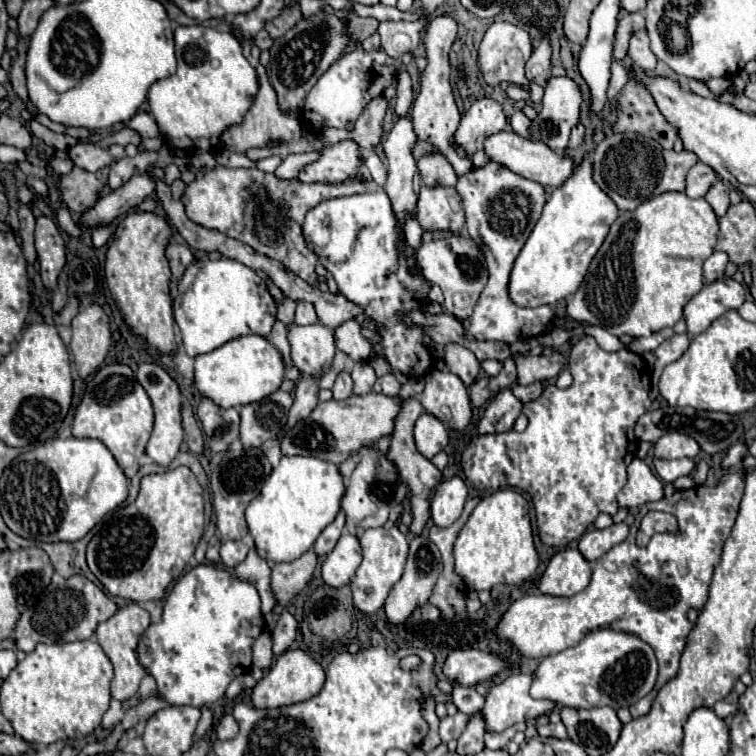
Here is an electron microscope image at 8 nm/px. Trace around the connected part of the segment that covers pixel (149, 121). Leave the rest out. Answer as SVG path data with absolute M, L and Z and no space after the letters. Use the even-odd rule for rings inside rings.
M145 111L136 113L128 128L138 132L142 138L163 137L152 116Z

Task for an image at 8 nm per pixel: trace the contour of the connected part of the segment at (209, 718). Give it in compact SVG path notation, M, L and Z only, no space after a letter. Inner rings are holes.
M203 707L201 708L201 718L198 722L195 734L198 738L202 738L206 732L211 728L213 723L213 713L210 709Z

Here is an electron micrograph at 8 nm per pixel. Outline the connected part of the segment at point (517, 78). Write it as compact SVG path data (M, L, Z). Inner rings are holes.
M493 22L481 40L477 56L481 76L489 86L497 86L501 82L511 82L519 86L529 84L527 78L523 76L523 62L527 62L531 56L531 38L523 28L507 22Z

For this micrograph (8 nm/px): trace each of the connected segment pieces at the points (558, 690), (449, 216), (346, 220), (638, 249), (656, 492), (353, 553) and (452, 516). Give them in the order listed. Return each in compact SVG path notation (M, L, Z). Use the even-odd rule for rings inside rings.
M609 628L593 630L573 648L545 656L537 670L529 694L533 698L547 698L555 704L575 710L611 706L629 708L639 698L651 692L657 680L657 660L649 644L633 634L615 632Z
M421 186L421 194L417 200L417 220L423 226L423 230L453 230L461 232L465 226L465 214L463 214L463 200L459 198L457 190L453 186Z
M377 190L377 192L369 192L369 194L357 194L357 196L333 198L333 200L321 202L319 206L315 206L313 210L307 212L305 224L303 224L303 236L305 236L307 246L317 254L319 262L335 278L335 282L339 286L339 292L349 302L361 306L363 314L367 316L369 322L383 324L383 328L377 330L379 336L381 336L381 340L379 340L379 344L373 346L373 352L379 354L379 356L383 356L403 376L407 376L407 378L419 378L427 370L431 370L435 366L435 358L431 356L431 352L423 344L425 328L409 324L407 316L413 310L423 310L427 306L429 282L421 274L413 272L407 266L407 260L413 258L415 250L405 240L403 240L403 254L399 254L399 226L401 224L395 218L391 200L387 198L387 194L383 190Z
M665 192L661 196L655 196L643 204L637 206L637 210L633 212L619 212L619 218L611 224L611 230L603 242L603 246L599 248L599 252L595 254L591 266L589 266L589 272L585 274L581 286L577 288L577 292L569 298L567 302L567 314L577 320L577 322L583 322L583 324L593 324L593 326L601 326L605 328L607 332L615 334L615 336L623 336L623 334L629 334L633 338L641 338L641 336L651 336L653 332L659 332L663 328L673 328L681 318L683 318L683 306L703 288L703 262L713 254L713 246L715 246L715 240L717 240L717 216L715 212L711 210L711 206L707 204L705 198L689 198L687 194L683 192Z
M635 458L629 468L629 480L623 486L623 490L617 494L617 502L625 510L637 510L647 502L657 502L663 498L663 484L661 480L651 472L651 468Z
M343 534L337 542L337 546L329 552L329 556L323 562L321 576L327 586L341 588L347 586L361 562L361 546L359 540L351 534Z
M451 478L441 482L435 488L431 498L431 518L435 526L451 526L463 512L463 504L467 500L467 486L461 478Z

